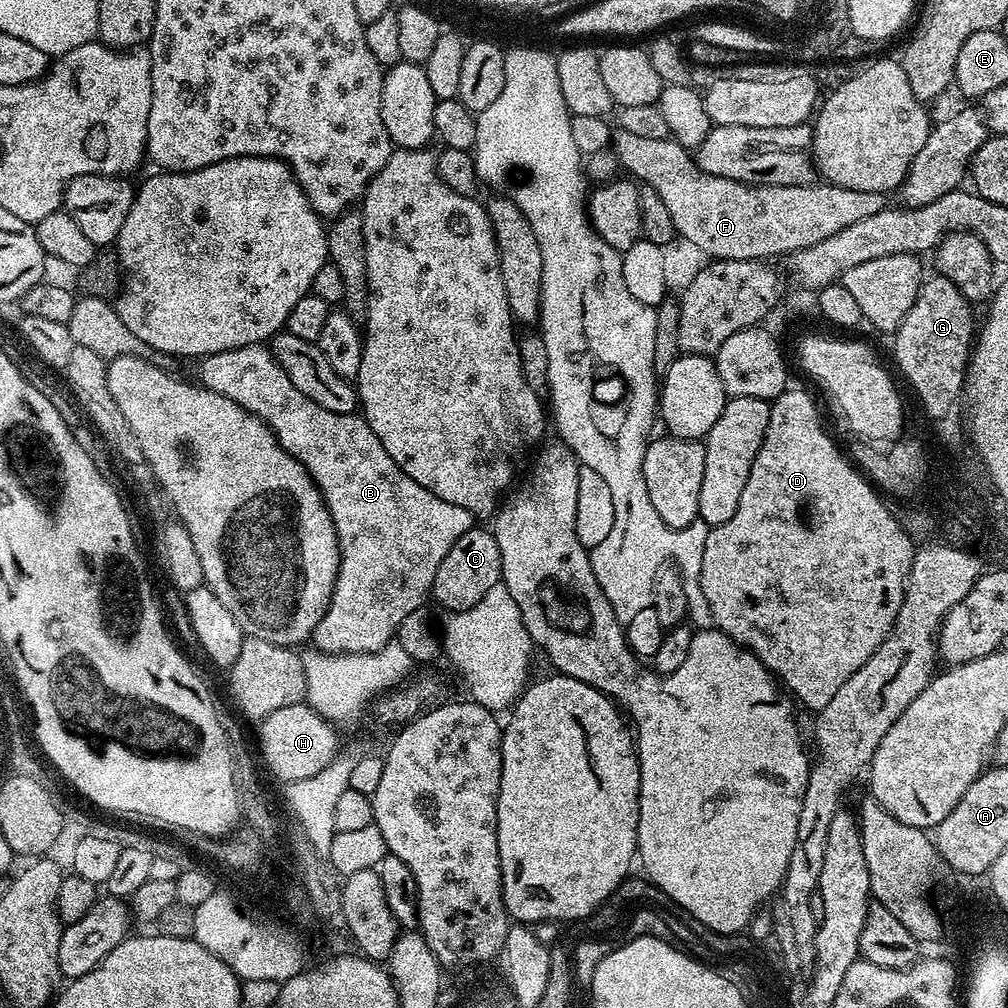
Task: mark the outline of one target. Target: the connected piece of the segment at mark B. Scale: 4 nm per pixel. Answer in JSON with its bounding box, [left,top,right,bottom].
[199,344,474,652]

